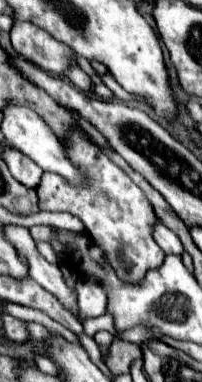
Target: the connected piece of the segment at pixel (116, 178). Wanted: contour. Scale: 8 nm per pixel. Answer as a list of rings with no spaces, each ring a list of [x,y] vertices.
[[[73,138],[73,142],[61,142],[65,144],[65,154],[71,158],[73,166],[77,166],[81,174],[81,184],[69,184],[65,178],[53,172],[43,172],[41,182],[37,186],[39,196],[39,208],[47,212],[69,212],[83,220],[89,236],[93,242],[97,242],[111,266],[115,268],[117,276],[123,282],[139,282],[147,270],[161,266],[165,252],[153,242],[153,226],[159,224],[157,214],[153,214],[153,206],[145,202],[145,194],[141,194],[141,188],[133,182],[129,182],[129,176],[119,170],[117,164],[113,164],[107,154],[101,154],[97,150],[95,142],[89,142],[89,138]]]

